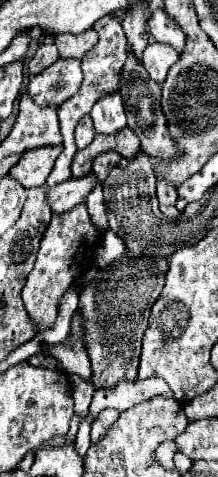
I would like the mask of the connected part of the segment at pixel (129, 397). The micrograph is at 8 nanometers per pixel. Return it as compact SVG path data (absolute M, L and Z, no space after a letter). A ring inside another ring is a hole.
M162 377L118 381L118 385L114 385L110 389L96 389L94 391L90 413L92 413L92 417L97 417L105 408L115 408L122 412L156 397L156 395L176 399L170 387L166 385L166 381L162 381Z

